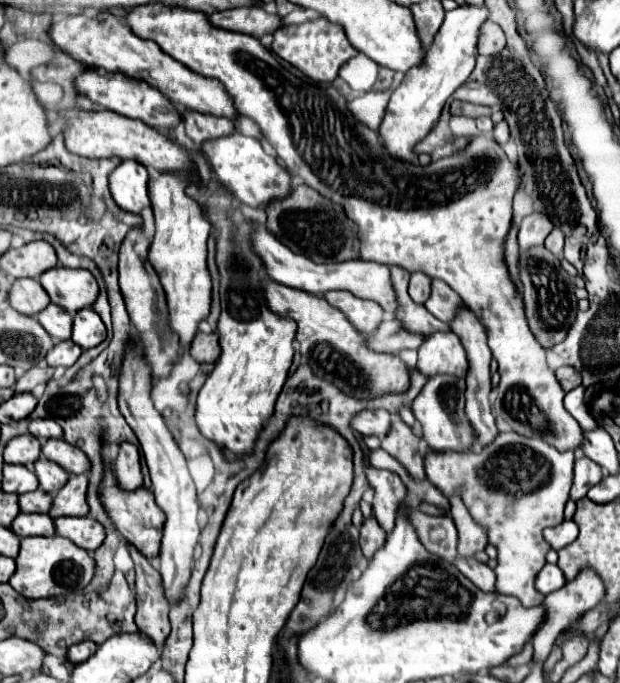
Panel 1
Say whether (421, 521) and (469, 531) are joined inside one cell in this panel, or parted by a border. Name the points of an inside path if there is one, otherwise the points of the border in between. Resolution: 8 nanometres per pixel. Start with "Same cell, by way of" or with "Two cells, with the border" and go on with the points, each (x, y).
Two cells, with the border (449, 514), (452, 516), (452, 519), (454, 520), (458, 532), (458, 557)

